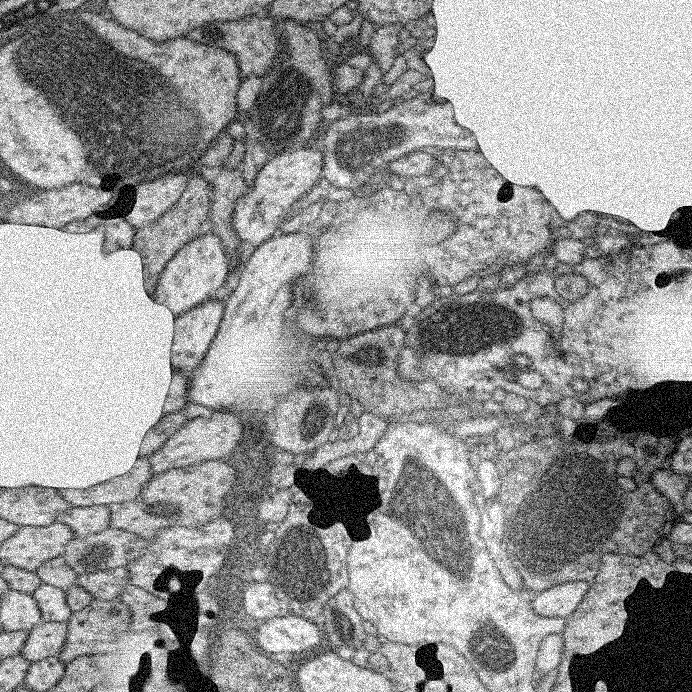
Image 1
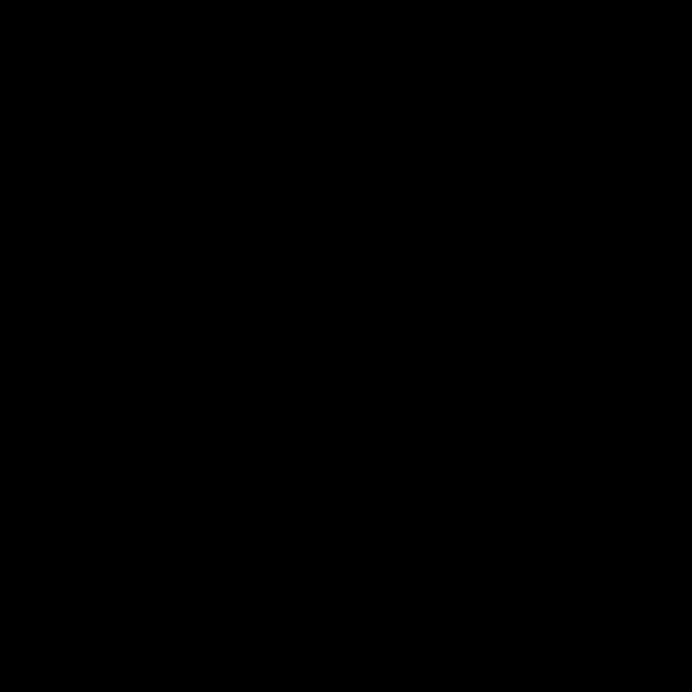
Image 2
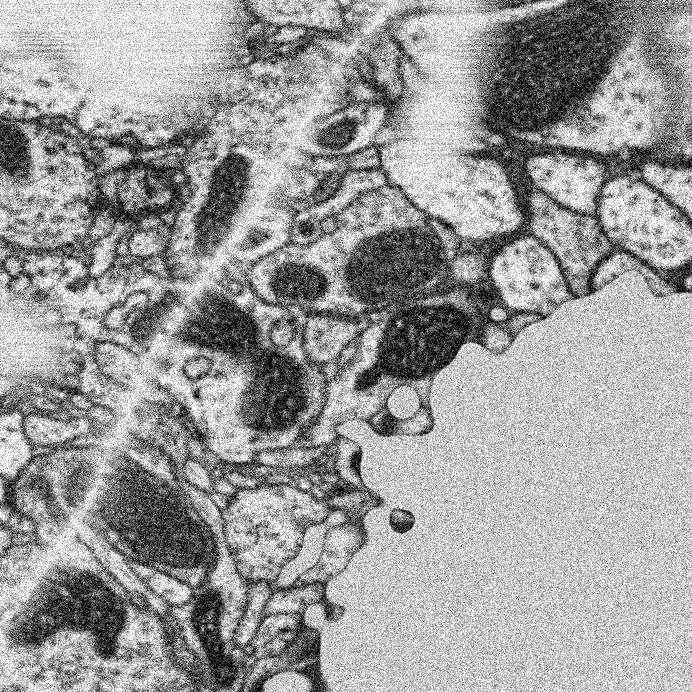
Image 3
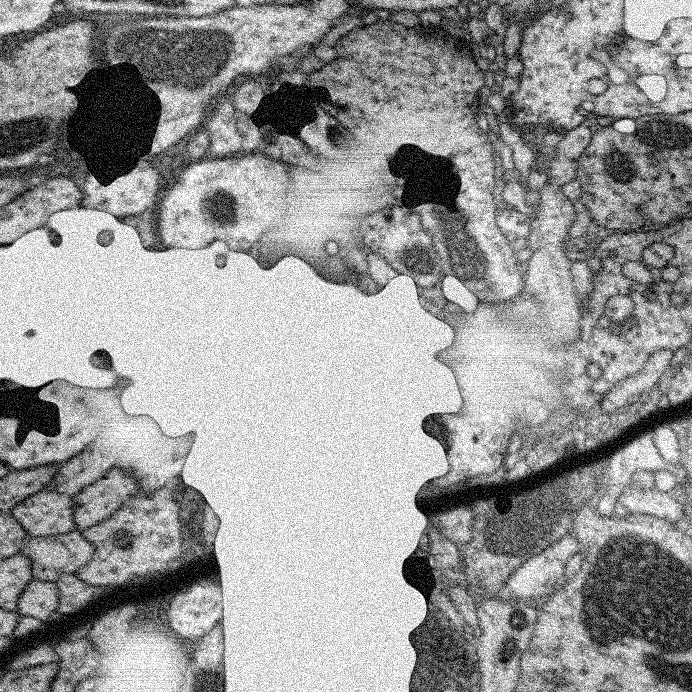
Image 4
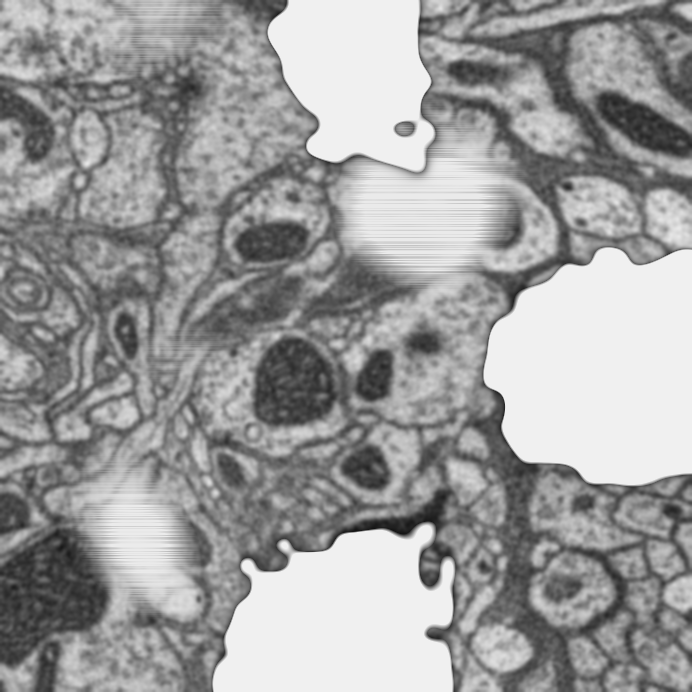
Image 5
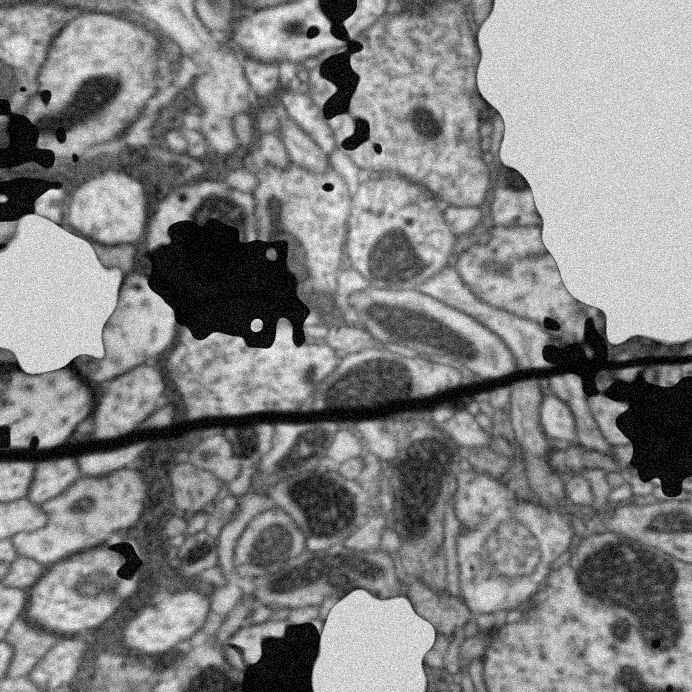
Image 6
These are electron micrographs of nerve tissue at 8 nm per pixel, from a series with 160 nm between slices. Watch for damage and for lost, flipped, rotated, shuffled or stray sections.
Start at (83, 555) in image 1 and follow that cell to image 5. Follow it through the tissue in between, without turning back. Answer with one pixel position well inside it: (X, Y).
(628, 564)

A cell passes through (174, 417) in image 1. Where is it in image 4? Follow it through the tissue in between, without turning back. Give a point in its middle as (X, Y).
(71, 477)

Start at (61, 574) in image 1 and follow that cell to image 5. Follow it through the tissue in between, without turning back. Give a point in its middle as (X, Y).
(664, 559)

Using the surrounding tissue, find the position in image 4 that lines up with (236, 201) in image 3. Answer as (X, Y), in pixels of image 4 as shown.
(433, 210)

